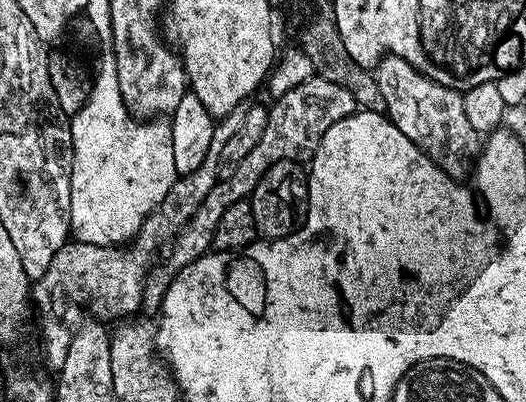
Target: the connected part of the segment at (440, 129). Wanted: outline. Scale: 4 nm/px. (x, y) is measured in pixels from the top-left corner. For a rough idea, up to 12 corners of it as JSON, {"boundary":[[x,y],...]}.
{"boundary":[[384,56],[375,75],[393,124],[454,178],[479,133],[462,93]]}

